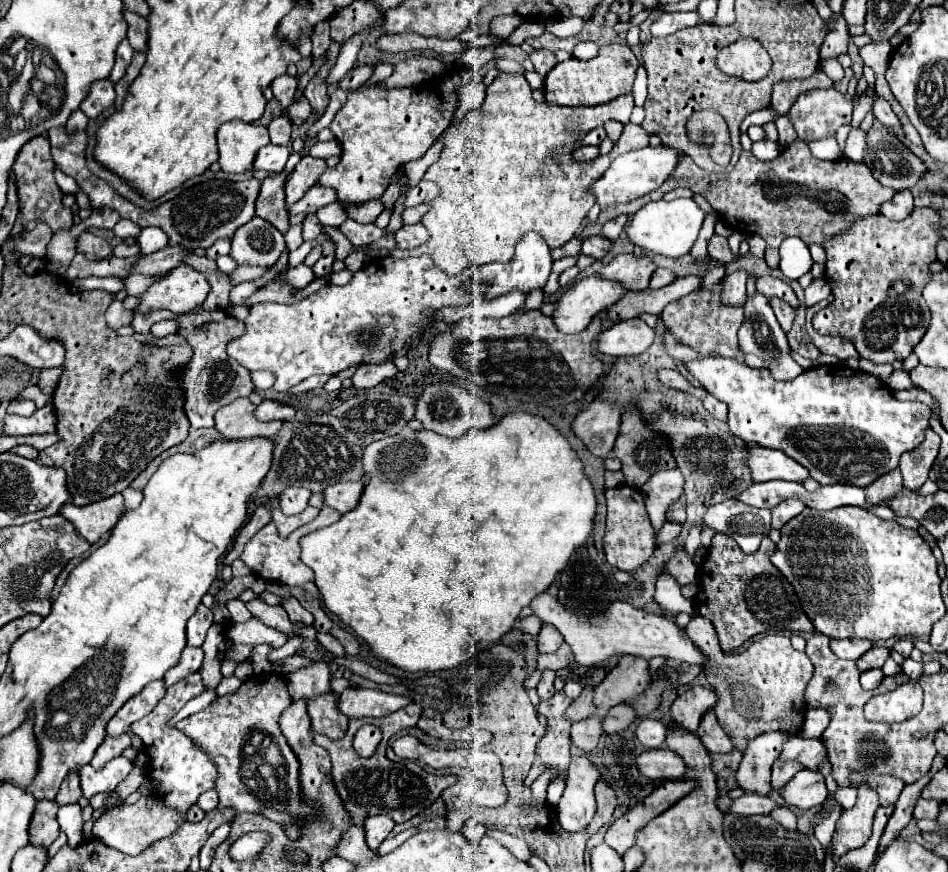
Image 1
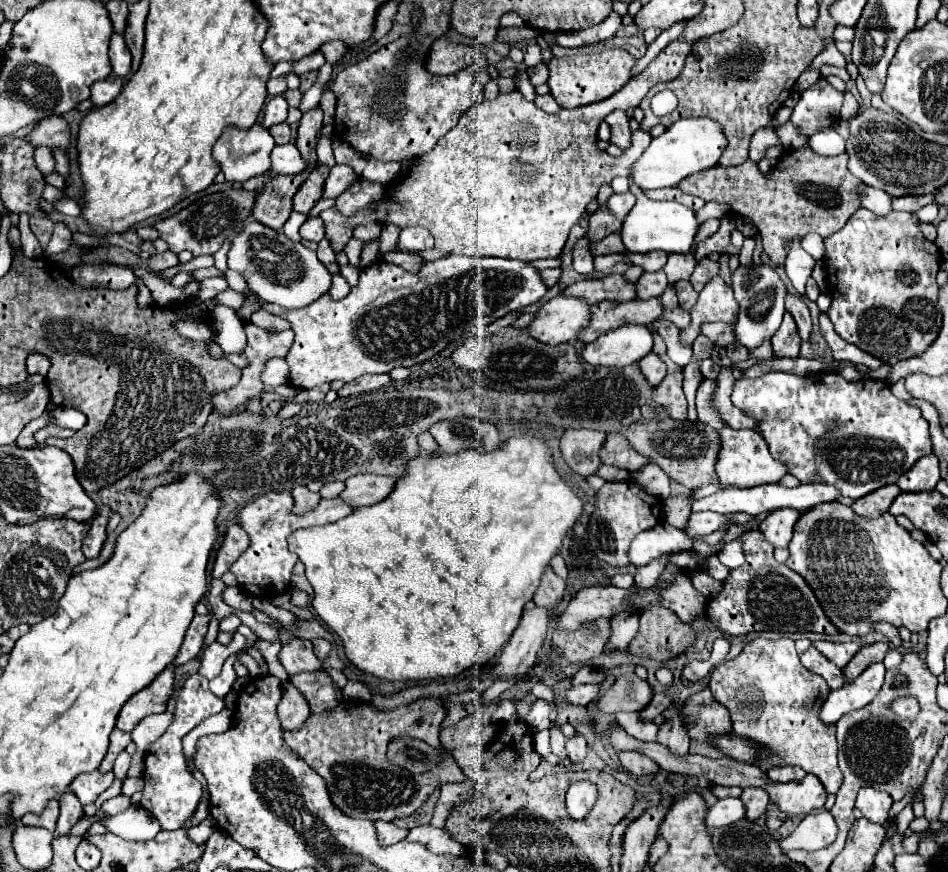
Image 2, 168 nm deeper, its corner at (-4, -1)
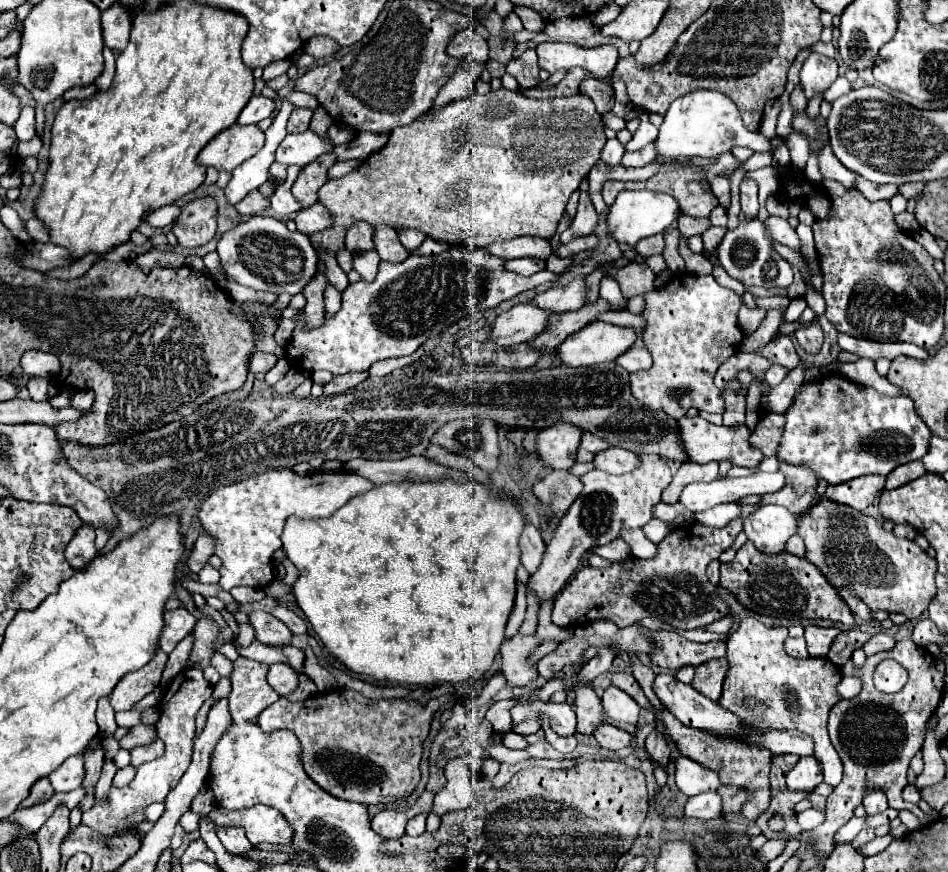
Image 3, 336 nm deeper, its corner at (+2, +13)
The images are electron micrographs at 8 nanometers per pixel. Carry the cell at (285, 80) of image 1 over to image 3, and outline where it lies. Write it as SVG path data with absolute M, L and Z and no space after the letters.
M258 94L252 96L246 108L238 116L238 124L258 124L264 118L270 118L274 112L274 100Z

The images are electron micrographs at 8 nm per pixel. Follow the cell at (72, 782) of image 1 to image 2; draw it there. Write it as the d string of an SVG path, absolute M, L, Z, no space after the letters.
M66 792L60 798L60 818L54 830L54 838L66 836L70 834L70 828L82 818L82 804L78 802L78 798L72 792Z

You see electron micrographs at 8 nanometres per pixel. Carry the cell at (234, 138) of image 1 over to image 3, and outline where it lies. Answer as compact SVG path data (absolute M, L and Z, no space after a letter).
M234 124L214 136L204 150L198 154L198 162L202 166L214 166L216 170L232 172L244 160L258 154L264 146L264 132L256 126L240 126Z

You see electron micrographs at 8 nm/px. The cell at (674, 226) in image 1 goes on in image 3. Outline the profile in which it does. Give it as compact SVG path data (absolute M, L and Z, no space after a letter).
M634 190L634 192L620 192L618 194L616 202L610 206L610 212L606 216L606 224L608 224L610 236L616 242L624 242L628 246L634 246L642 238L664 232L678 216L680 216L678 202L670 194L660 194L660 192L650 192L650 190Z

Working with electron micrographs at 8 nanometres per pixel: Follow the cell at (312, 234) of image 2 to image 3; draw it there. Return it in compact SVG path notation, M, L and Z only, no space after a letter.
M312 204L310 208L304 208L296 214L294 218L296 226L298 226L298 232L302 234L314 234L314 232L320 232L324 228L328 228L332 224L332 216L330 212L322 206L322 204Z

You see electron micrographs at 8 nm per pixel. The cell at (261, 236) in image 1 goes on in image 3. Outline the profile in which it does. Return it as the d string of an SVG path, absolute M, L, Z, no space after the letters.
M252 216L236 224L222 234L216 250L230 278L262 292L302 292L318 272L318 254L310 238L302 232L290 232L282 220L268 216Z

